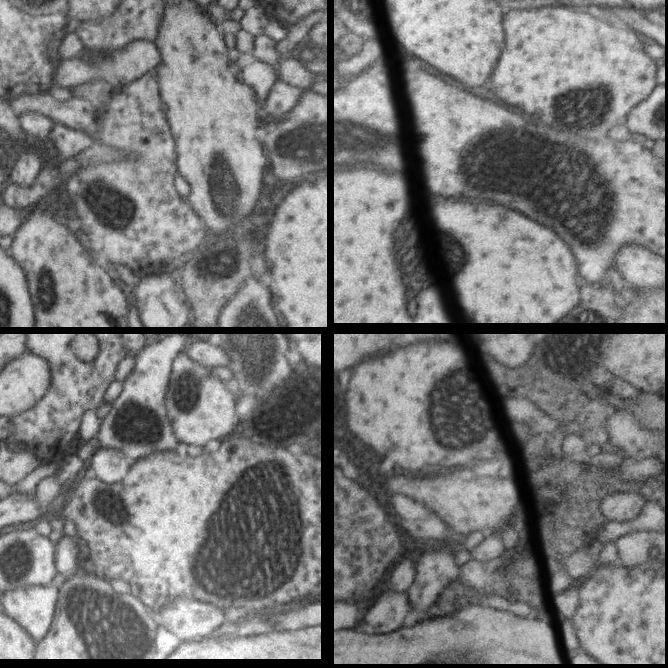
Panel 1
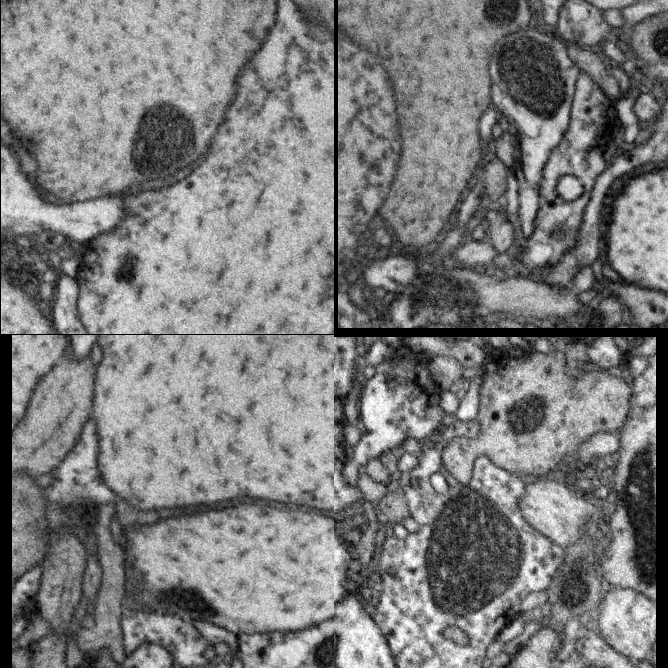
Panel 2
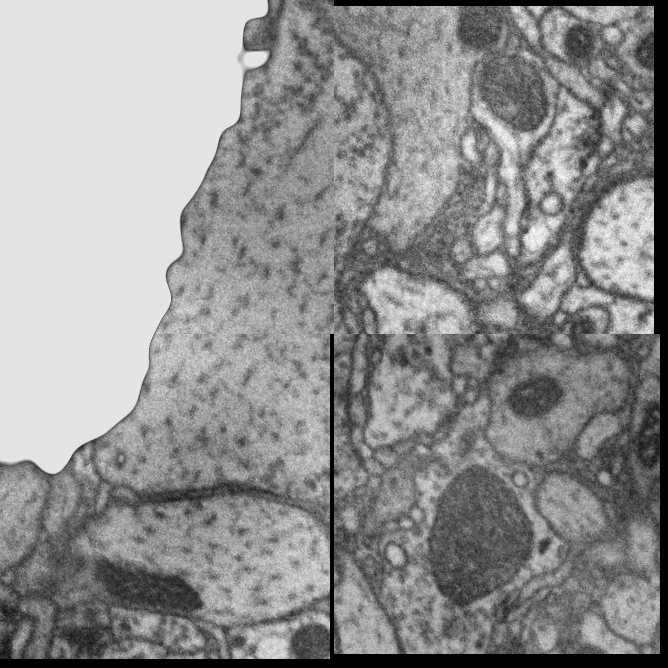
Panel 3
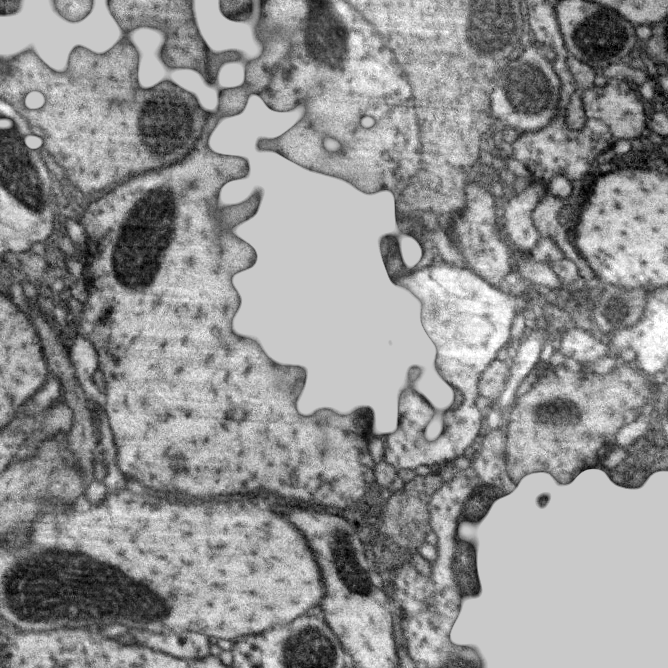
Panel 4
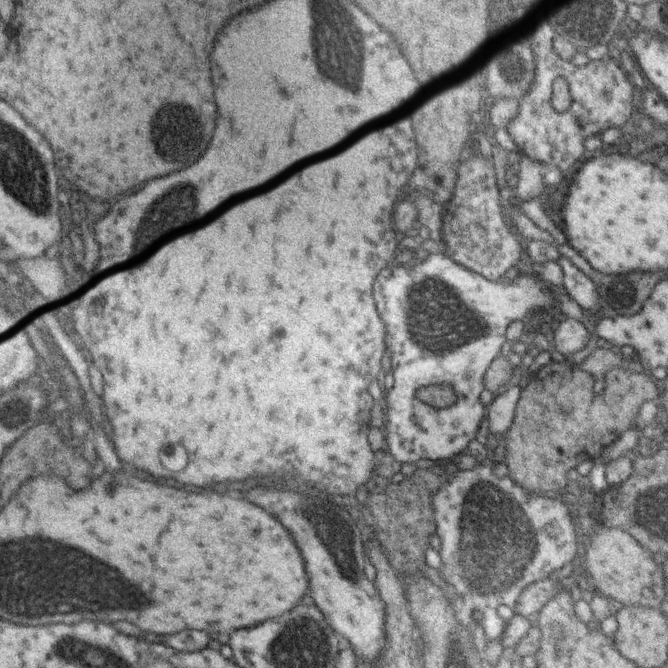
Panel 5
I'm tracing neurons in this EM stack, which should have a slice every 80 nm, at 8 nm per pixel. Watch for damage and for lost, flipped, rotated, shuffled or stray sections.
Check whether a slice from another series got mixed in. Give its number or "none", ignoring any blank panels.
1

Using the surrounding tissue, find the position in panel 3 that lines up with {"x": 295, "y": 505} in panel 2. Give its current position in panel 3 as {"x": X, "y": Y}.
{"x": 280, "y": 495}

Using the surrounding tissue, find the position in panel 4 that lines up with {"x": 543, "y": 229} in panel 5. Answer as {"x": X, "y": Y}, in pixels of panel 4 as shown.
{"x": 550, "y": 239}

